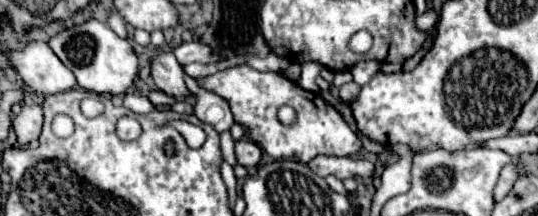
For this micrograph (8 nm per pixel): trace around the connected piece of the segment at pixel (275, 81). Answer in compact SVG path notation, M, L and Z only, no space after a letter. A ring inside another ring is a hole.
M237 65L207 77L199 77L197 83L203 89L221 95L229 103L235 123L245 127L247 137L275 159L295 157L301 163L309 163L317 155L349 157L361 151L359 137L351 131L351 127L343 121L335 107L325 103L321 95L301 89L295 81L283 77L281 73L263 73L249 65ZM283 105L291 105L297 111L297 119L293 125L283 125L277 119L277 111Z

